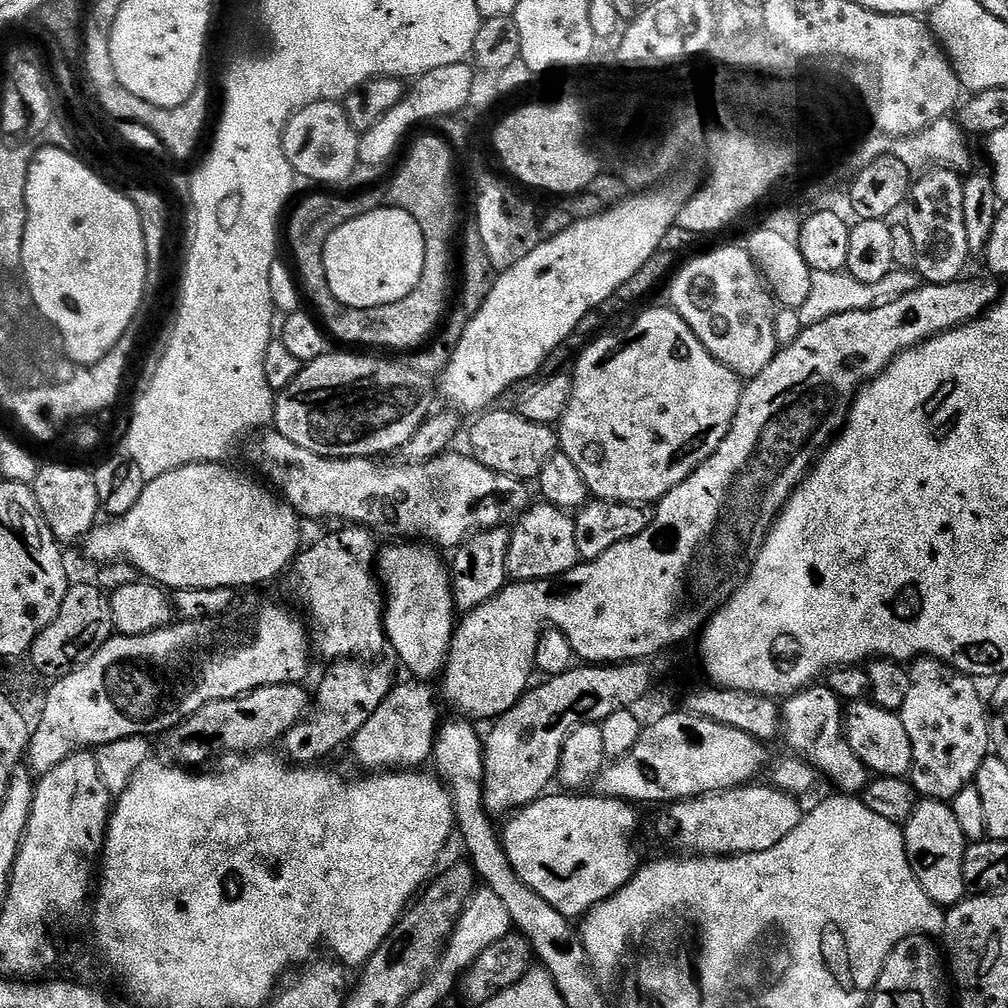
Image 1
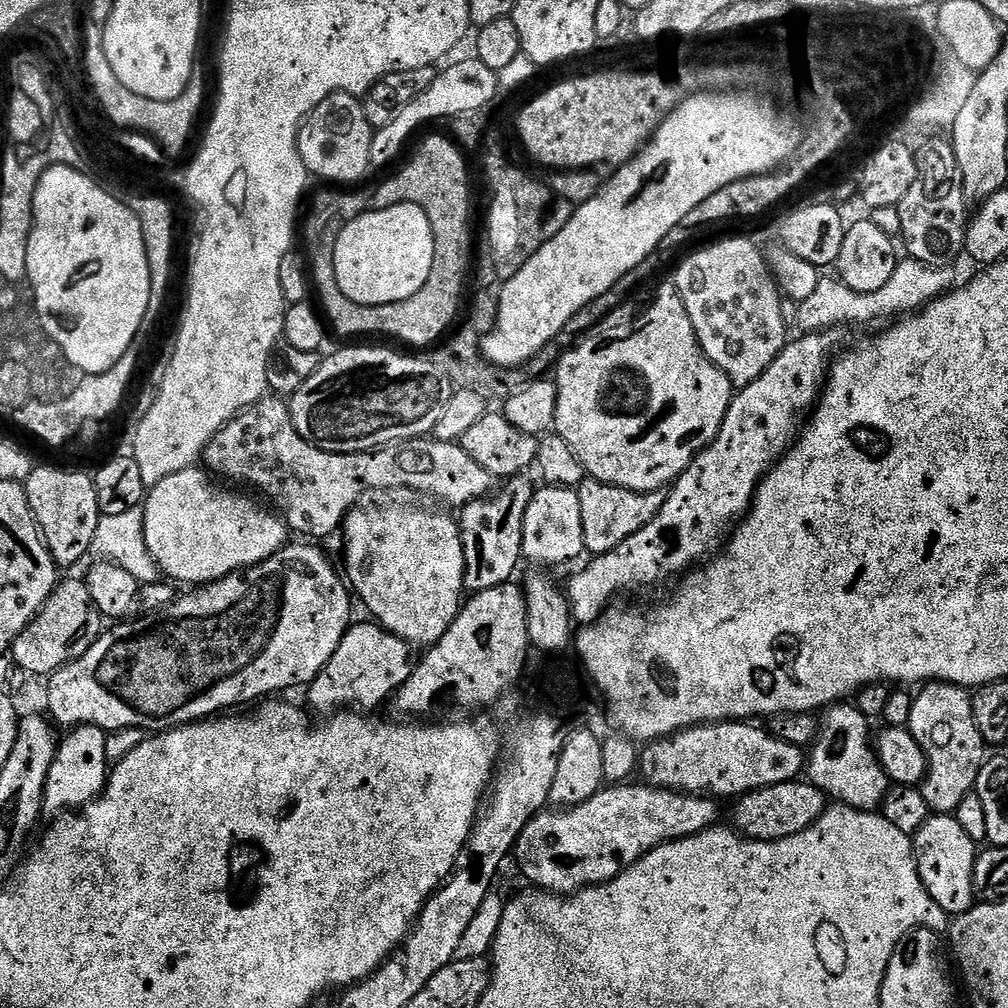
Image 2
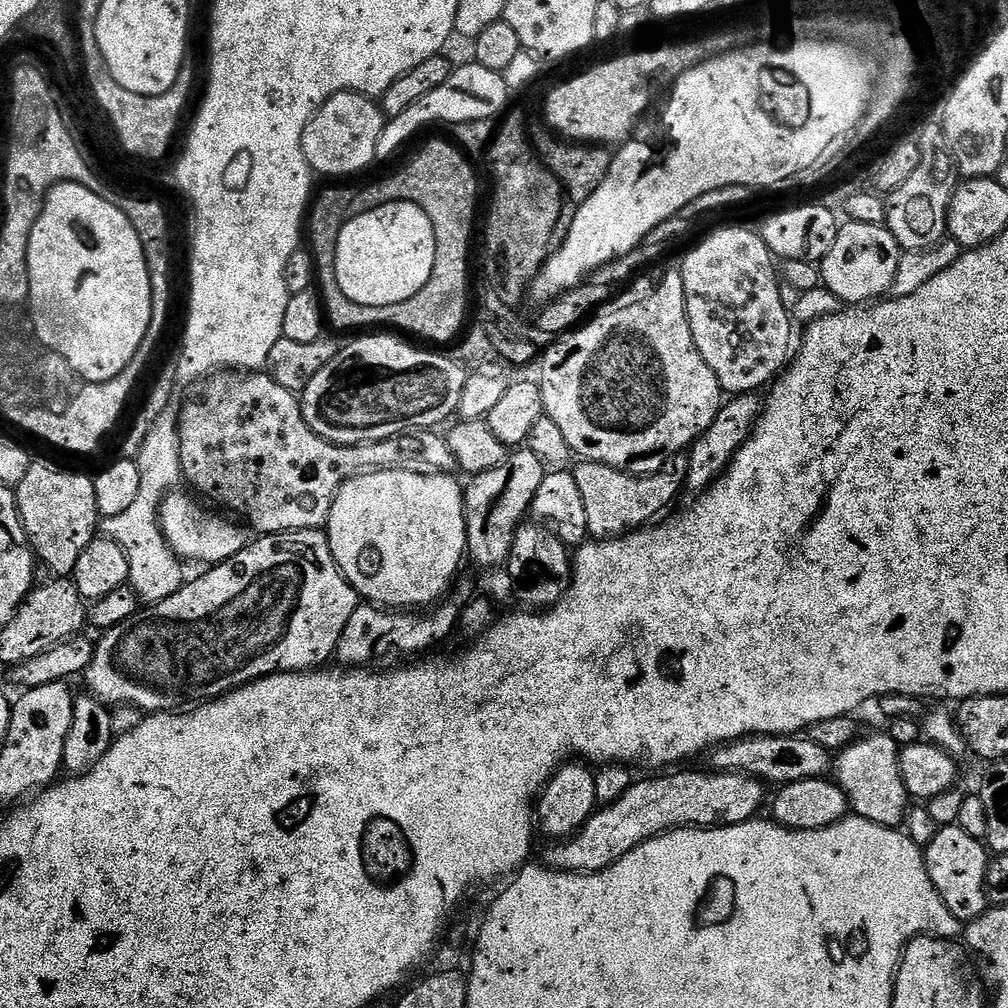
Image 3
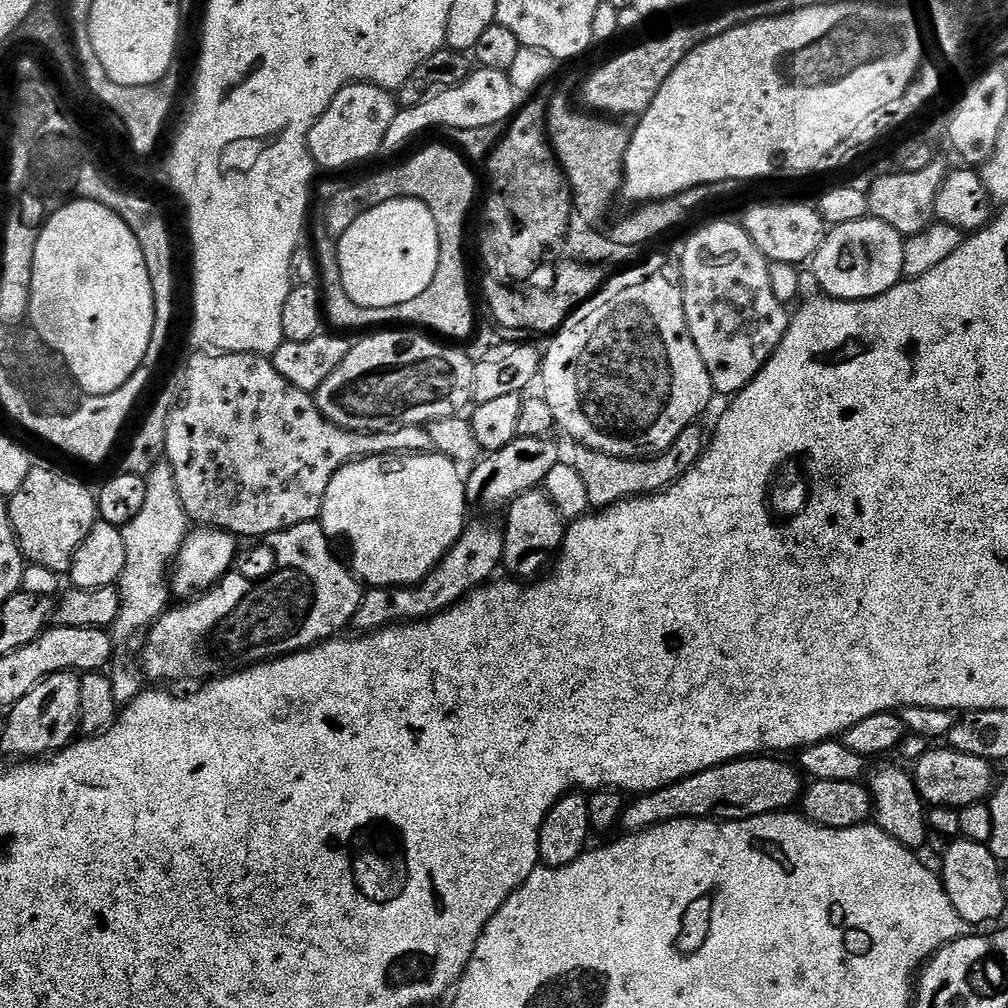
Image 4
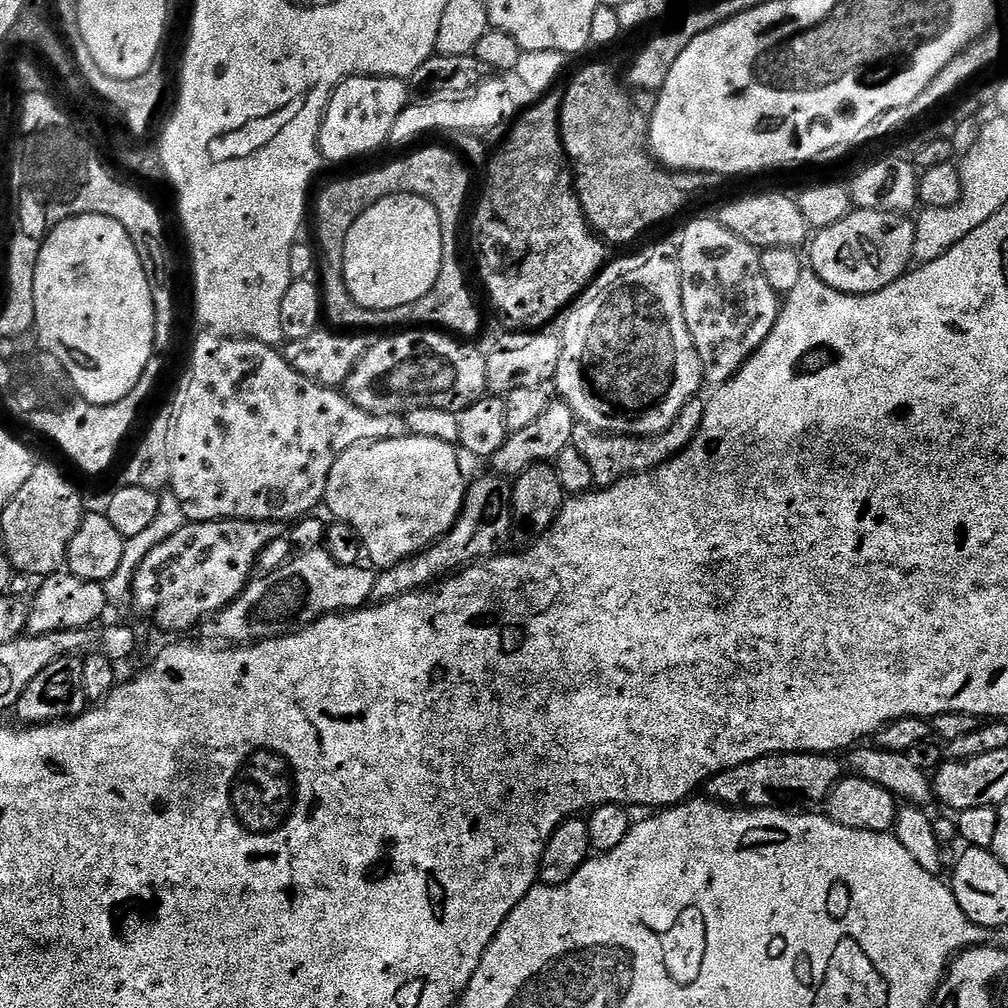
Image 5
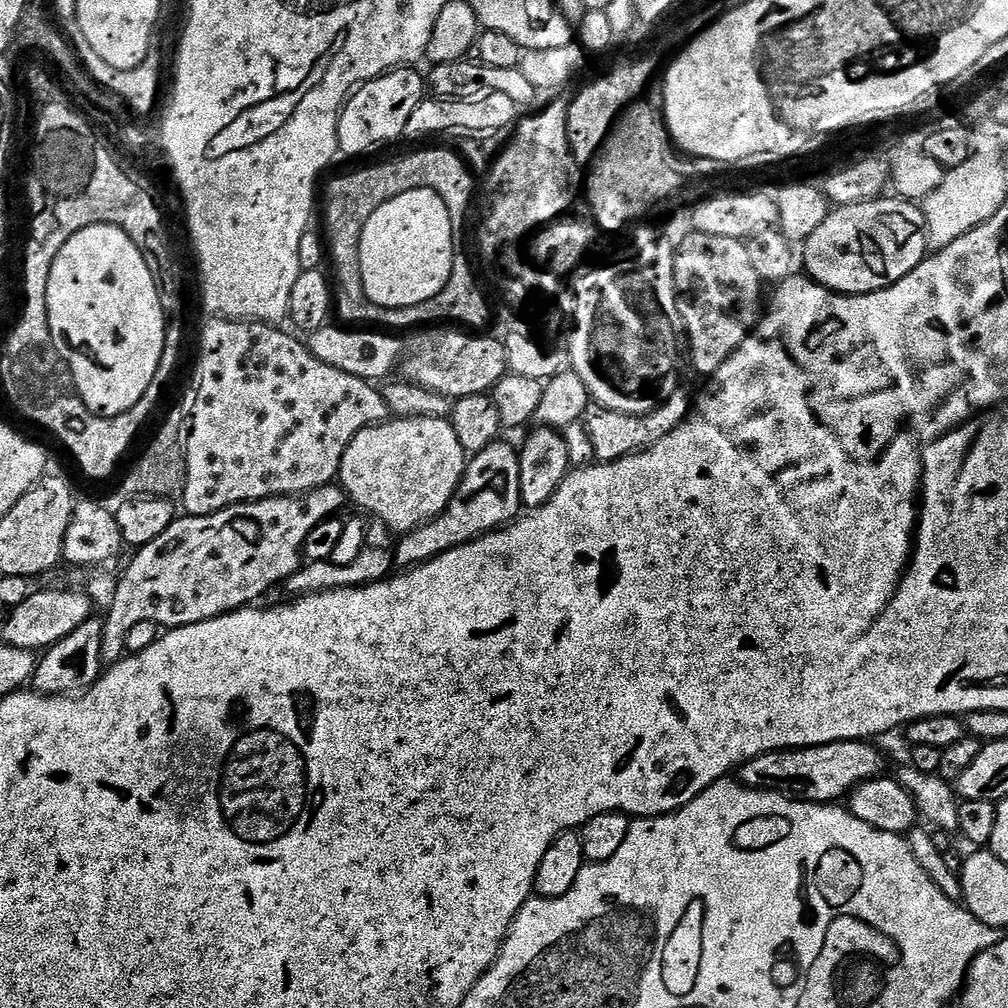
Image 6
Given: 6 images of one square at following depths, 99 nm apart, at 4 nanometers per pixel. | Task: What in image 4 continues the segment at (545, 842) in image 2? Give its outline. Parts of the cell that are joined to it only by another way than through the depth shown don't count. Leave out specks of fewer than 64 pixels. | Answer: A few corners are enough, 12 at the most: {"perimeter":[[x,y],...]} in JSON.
{"perimeter":[[768,754],[637,795],[623,827],[792,810],[802,776]]}

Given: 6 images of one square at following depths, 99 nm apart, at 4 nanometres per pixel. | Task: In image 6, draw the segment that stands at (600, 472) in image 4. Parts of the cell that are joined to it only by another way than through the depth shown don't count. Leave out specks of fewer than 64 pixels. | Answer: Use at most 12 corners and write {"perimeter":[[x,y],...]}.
{"perimeter":[[684,386],[650,414],[589,403],[582,423],[609,464],[662,442],[694,407]]}

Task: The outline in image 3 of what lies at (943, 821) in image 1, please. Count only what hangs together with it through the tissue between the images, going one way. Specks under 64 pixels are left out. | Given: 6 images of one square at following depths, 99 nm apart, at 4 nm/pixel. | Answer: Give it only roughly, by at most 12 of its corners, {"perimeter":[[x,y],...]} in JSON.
{"perimeter":[[941,827],[923,849],[946,910],[967,922],[988,911],[990,852]]}

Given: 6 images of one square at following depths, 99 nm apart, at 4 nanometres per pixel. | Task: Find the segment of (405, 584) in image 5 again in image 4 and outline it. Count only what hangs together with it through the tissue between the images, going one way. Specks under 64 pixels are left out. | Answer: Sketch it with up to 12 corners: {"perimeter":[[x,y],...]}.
{"perimeter":[[484,520],[426,579],[365,591],[357,633],[427,620],[489,583],[504,533]]}

